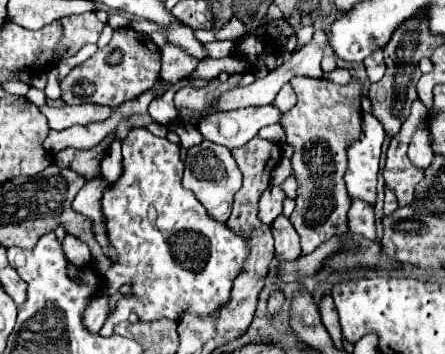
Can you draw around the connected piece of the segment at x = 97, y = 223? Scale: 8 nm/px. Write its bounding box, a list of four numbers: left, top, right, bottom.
[73,178,111,260]

